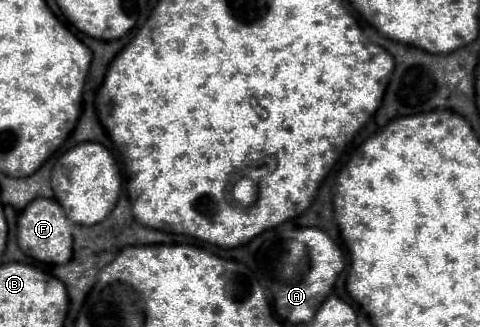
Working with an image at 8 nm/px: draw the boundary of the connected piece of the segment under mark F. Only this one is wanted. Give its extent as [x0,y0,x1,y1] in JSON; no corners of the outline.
[18,198,72,264]

